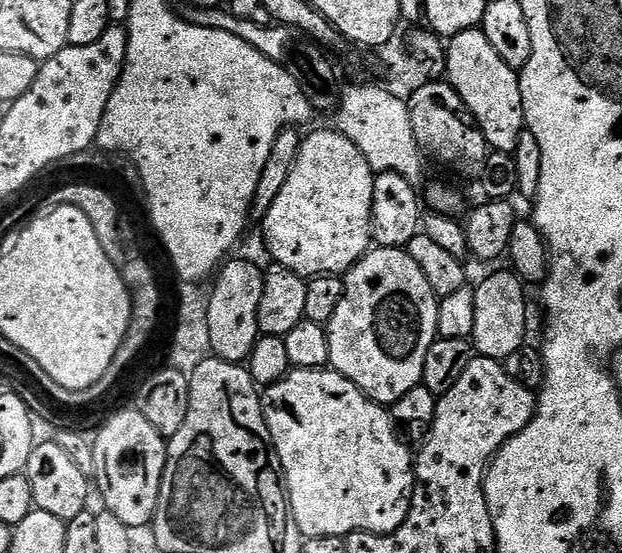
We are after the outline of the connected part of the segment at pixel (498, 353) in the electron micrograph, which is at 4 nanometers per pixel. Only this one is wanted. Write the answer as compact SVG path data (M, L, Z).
M512 270L493 272L475 288L475 330L471 337L476 355L504 362L515 350L526 347L525 323L529 312L525 309L526 285Z

